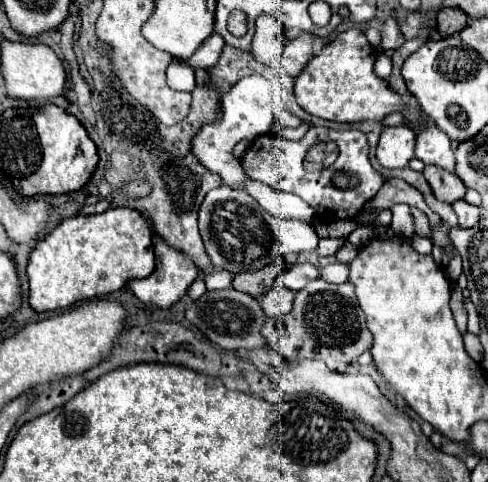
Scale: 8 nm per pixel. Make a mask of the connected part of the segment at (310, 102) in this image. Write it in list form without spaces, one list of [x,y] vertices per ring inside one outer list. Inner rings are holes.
[[[349,28],[335,36],[323,50],[301,70],[295,78],[297,104],[311,116],[333,122],[359,122],[359,120],[383,120],[389,112],[401,112],[413,120],[419,120],[419,108],[411,110],[385,80],[373,74],[375,50],[363,36],[363,30]]]

